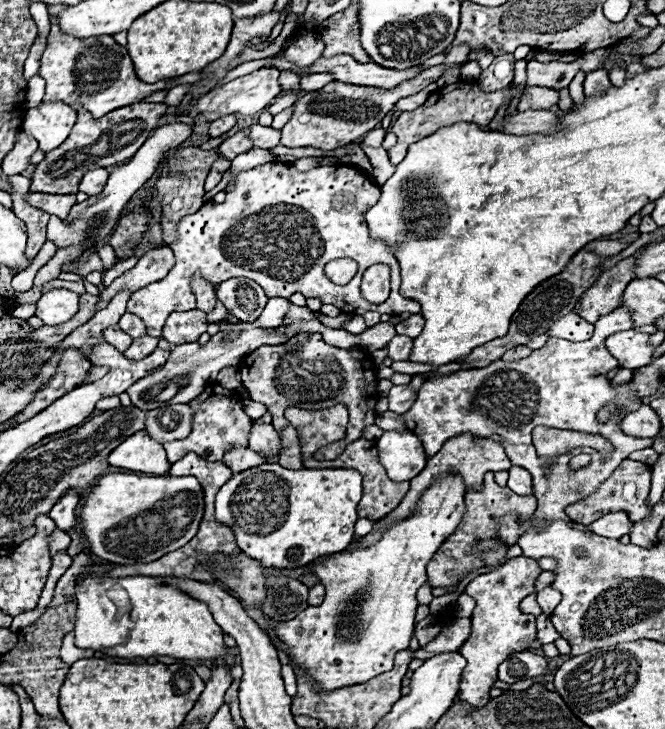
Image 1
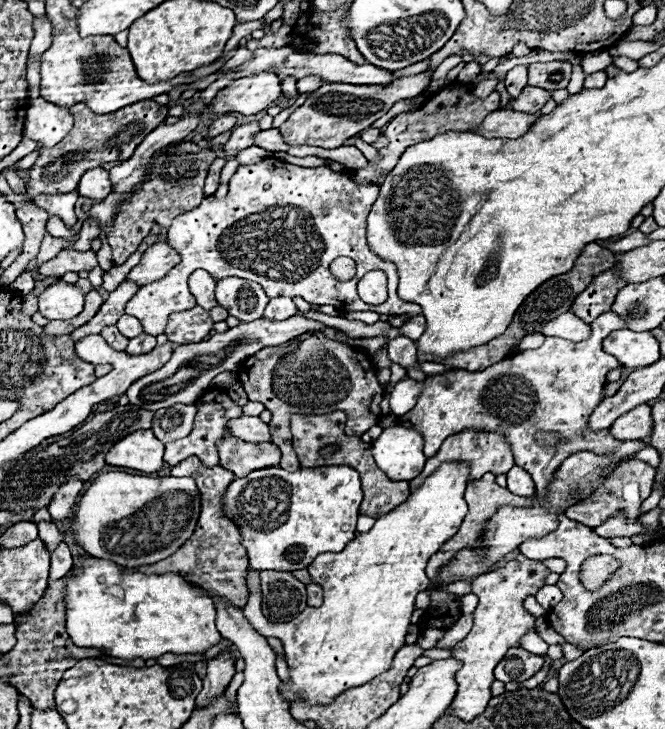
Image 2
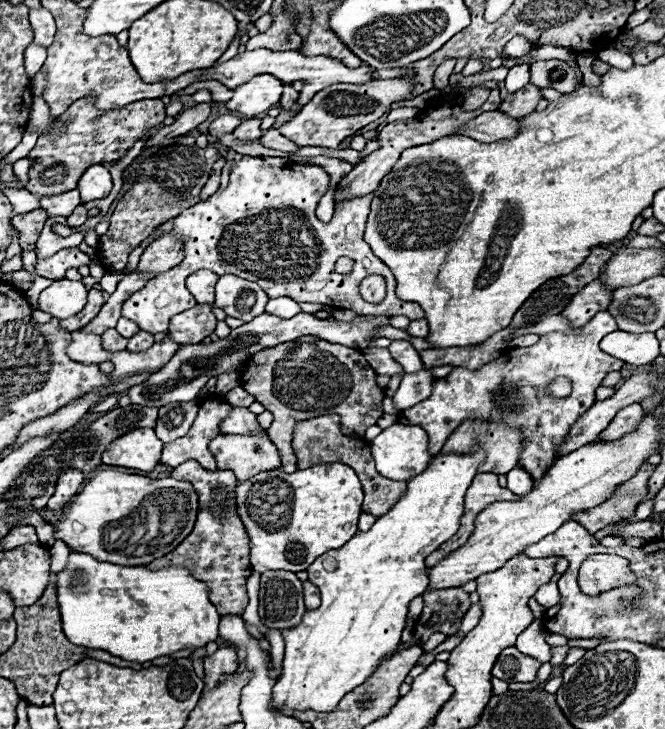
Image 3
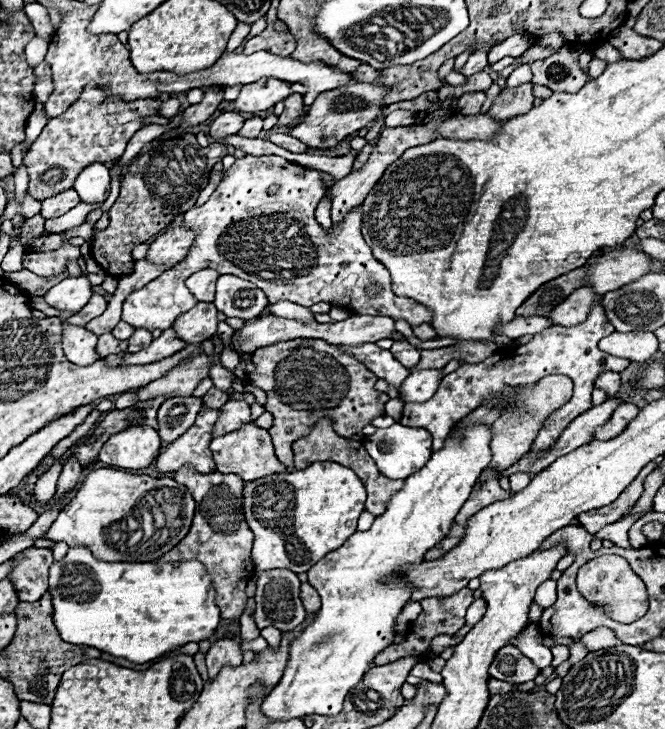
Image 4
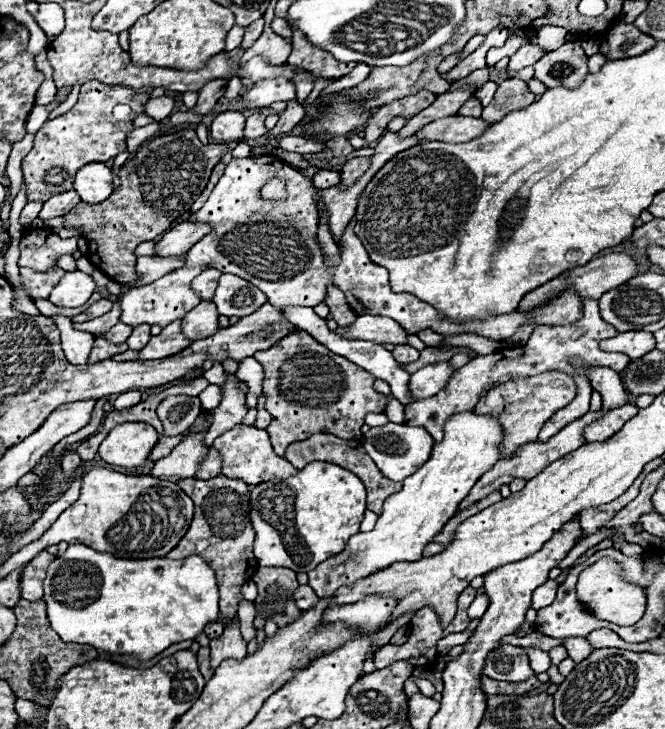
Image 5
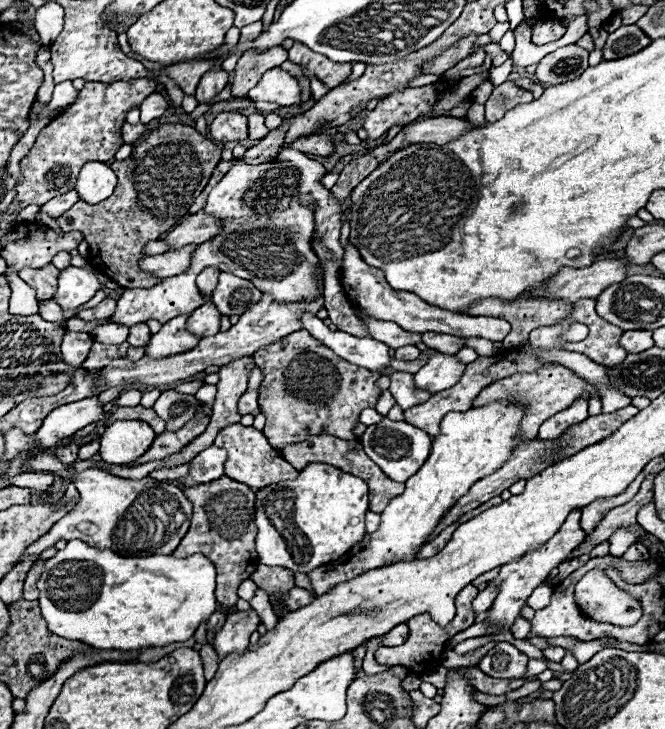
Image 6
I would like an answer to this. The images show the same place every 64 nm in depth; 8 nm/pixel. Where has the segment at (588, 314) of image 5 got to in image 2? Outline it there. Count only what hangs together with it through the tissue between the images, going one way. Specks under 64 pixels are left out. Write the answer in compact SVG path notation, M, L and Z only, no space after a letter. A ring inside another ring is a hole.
M604 312L590 324L590 328L592 332L588 340L582 342L546 336L540 348L520 350L512 358L504 358L486 370L450 370L440 376L428 376L424 380L424 392L418 404L398 420L400 424L408 428L414 426L424 434L424 454L428 458L438 452L440 444L448 436L464 428L502 432L508 436L516 466L528 470L540 496L552 480L554 470L572 452L592 450L596 454L612 452L616 458L630 456L648 442L616 440L608 430L588 432L586 426L596 404L604 400L602 388L606 384L606 374L620 368L620 362L602 350L602 340L608 336L608 332L626 328L626 324L614 312ZM536 432L556 432L562 438L558 446L540 446L534 436Z

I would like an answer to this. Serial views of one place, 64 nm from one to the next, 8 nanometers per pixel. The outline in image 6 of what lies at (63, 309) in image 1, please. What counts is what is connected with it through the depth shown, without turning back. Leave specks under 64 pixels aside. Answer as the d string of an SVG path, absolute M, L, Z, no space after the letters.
M86 264L84 268L68 266L58 276L58 292L52 300L62 306L66 318L72 318L76 314L76 308L92 300L100 288L102 284L98 282L92 264Z

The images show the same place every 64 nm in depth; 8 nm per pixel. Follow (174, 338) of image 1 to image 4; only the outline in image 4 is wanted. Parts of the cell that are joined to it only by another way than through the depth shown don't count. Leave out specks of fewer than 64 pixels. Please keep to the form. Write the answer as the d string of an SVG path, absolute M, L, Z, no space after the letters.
M198 302L192 310L178 316L172 328L176 330L176 336L188 344L204 342L208 336L216 334L216 312L218 310L212 302Z

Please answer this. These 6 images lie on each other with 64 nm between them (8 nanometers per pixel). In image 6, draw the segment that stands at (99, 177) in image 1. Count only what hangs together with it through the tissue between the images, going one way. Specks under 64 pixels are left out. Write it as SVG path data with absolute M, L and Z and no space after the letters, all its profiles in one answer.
M88 162L78 174L76 192L80 200L88 204L98 204L106 200L116 188L116 174L104 162Z

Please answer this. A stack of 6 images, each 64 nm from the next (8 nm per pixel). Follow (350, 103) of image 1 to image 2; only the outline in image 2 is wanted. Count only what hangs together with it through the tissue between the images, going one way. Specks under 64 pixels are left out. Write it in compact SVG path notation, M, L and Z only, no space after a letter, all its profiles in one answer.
M416 74L394 80L392 84L324 84L316 92L308 94L308 100L290 114L290 118L278 128L290 146L320 146L338 148L348 138L370 128L372 122L382 118L398 100L414 98L428 88L432 76Z

